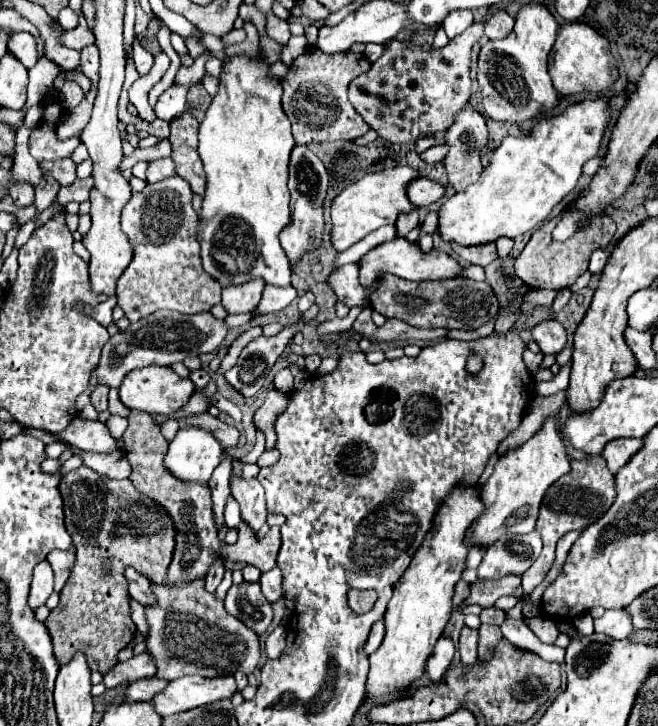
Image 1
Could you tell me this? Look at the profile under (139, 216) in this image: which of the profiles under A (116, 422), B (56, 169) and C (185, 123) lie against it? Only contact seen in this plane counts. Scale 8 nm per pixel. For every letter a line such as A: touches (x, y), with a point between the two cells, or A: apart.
A: apart
B: apart
C: touches (186, 181)

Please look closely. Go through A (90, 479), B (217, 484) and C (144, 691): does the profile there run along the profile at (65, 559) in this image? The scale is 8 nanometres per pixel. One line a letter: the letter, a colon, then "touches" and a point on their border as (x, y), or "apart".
A: touches (70, 573)
B: apart
C: apart

